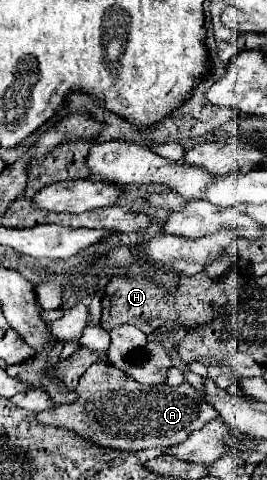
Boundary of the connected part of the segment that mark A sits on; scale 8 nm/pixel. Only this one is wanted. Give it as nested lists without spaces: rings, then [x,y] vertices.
[[[94,363],[92,367],[88,367],[86,373],[80,377],[76,391],[80,395],[76,403],[58,405],[54,409],[42,411],[38,413],[38,421],[42,421],[44,425],[58,425],[58,427],[72,429],[80,435],[92,437],[92,441],[98,443],[100,447],[112,447],[120,451],[140,451],[140,449],[150,449],[150,447],[180,445],[182,441],[188,439],[192,431],[202,429],[208,421],[218,417],[218,411],[210,403],[206,403],[190,383],[182,383],[178,387],[154,385],[146,389],[146,385],[138,385],[130,381],[130,377],[126,377],[124,373],[118,373],[114,365],[104,365],[104,363],[102,365]]]

